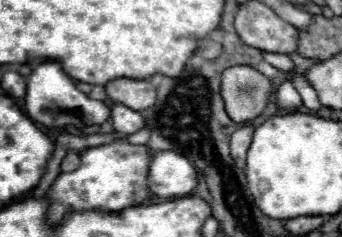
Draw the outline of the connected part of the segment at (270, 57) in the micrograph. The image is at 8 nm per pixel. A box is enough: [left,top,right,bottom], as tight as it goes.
[262,52,294,72]

